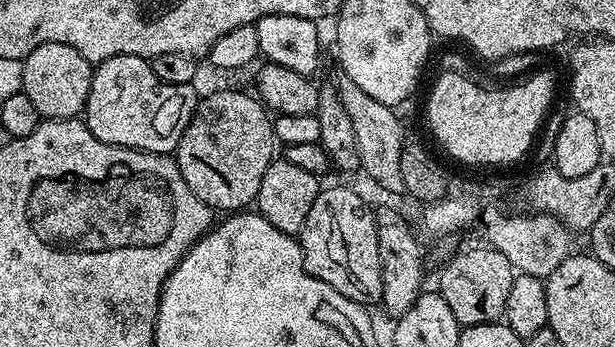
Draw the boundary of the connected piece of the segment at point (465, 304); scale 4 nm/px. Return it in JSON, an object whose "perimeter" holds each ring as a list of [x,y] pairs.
{"perimeter":[[[482,246],[482,248],[469,248],[466,252],[451,257],[446,262],[436,287],[443,302],[451,306],[451,314],[455,314],[458,324],[462,326],[496,324],[505,315],[507,293],[511,290],[514,275],[515,270],[511,262],[507,262],[507,258],[503,258],[499,250]]]}

